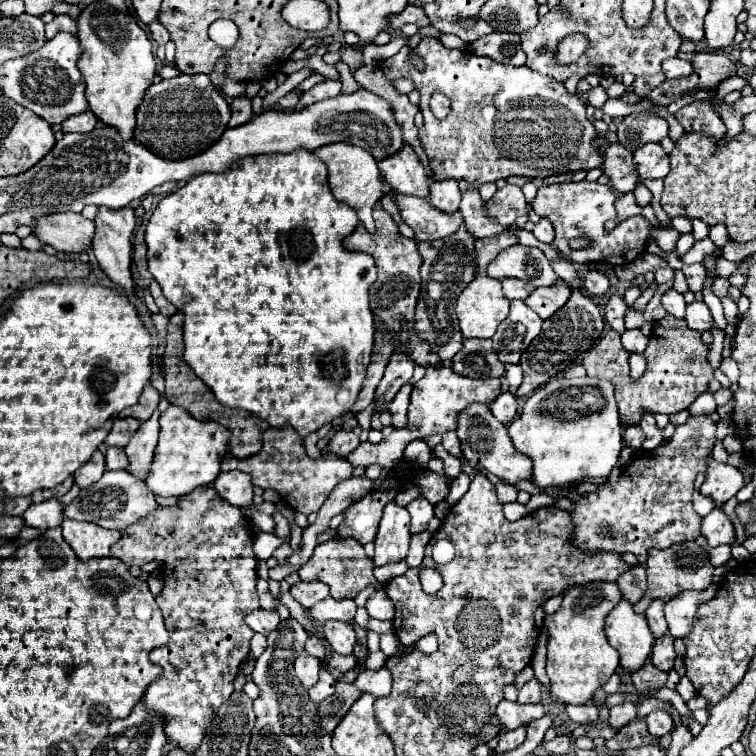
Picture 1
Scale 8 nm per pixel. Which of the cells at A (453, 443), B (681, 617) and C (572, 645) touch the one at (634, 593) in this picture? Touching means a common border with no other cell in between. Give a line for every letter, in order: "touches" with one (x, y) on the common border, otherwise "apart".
A: apart
B: apart
C: touches (620, 589)

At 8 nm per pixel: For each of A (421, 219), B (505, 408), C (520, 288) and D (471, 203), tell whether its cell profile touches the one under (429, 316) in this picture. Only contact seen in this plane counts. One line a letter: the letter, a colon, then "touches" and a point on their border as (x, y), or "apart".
A: touches (441, 238)
B: apart
C: apart
D: touches (468, 230)

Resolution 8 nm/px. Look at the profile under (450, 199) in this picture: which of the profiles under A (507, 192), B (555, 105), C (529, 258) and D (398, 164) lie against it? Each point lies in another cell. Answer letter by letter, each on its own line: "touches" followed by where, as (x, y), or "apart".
A: apart
B: touches (445, 180)
C: apart
D: touches (429, 188)

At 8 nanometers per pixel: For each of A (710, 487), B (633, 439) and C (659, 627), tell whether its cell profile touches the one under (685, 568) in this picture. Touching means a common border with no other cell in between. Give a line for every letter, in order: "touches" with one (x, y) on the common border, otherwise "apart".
A: apart
B: apart
C: touches (651, 602)

